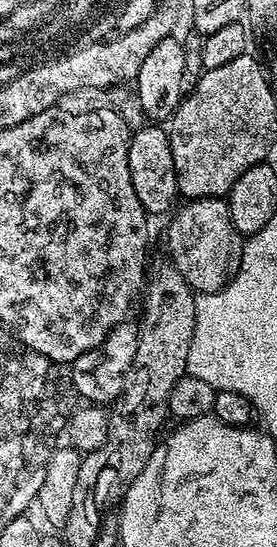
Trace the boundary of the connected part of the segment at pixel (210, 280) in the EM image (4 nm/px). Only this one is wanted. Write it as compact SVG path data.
M192 198L183 204L167 231L168 256L196 294L215 293L223 289L239 269L244 236L233 225L224 198Z

